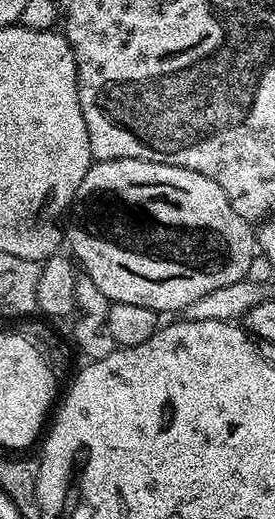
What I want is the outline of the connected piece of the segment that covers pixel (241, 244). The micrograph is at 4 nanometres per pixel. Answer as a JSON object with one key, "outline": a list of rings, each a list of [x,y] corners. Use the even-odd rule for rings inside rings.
{"outline":[[[149,160],[92,164],[66,215],[65,242],[71,245],[70,253],[82,273],[105,292],[111,303],[137,304],[160,312],[182,312],[193,300],[216,288],[225,288],[225,284],[241,281],[257,253],[257,234],[252,223],[237,216],[225,192],[209,176]]]}

